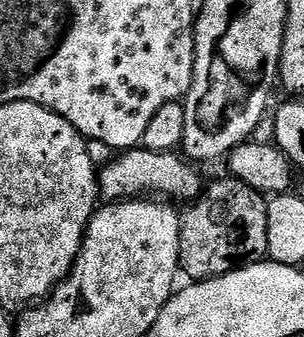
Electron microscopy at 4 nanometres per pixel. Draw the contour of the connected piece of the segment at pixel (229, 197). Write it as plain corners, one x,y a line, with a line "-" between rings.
233,178
207,187
182,216
178,262
191,281
213,280
268,256
268,200
252,186

